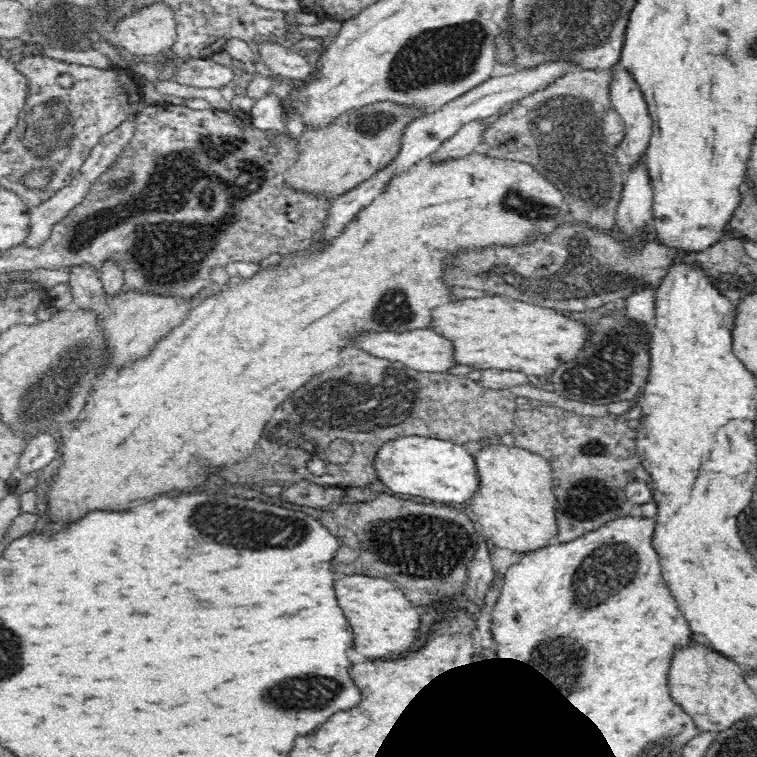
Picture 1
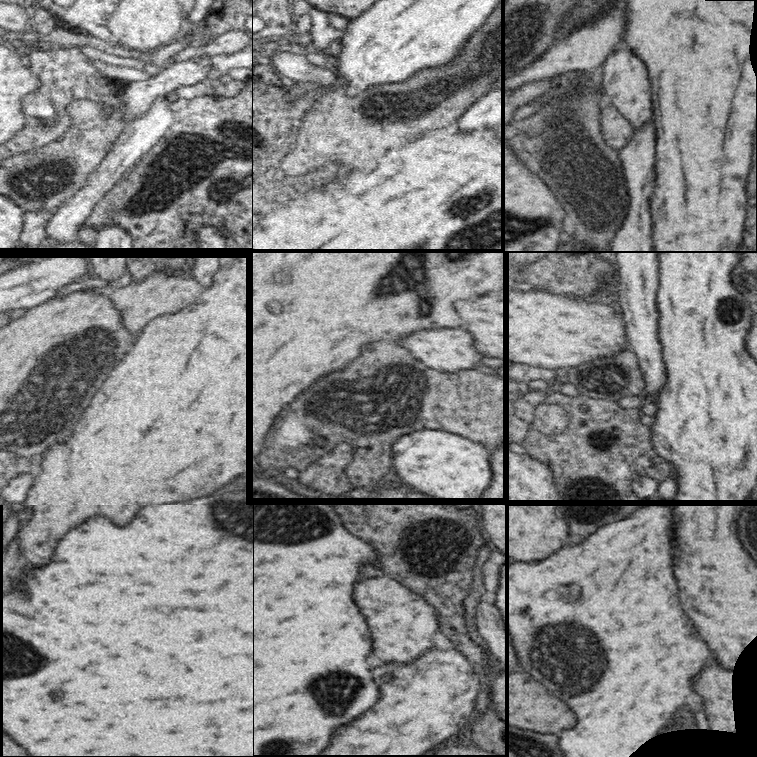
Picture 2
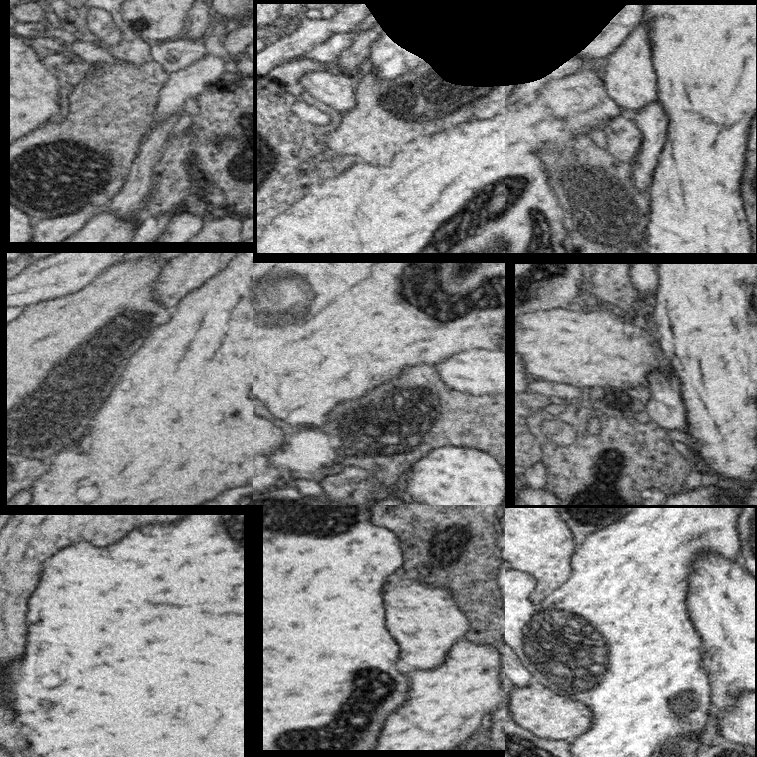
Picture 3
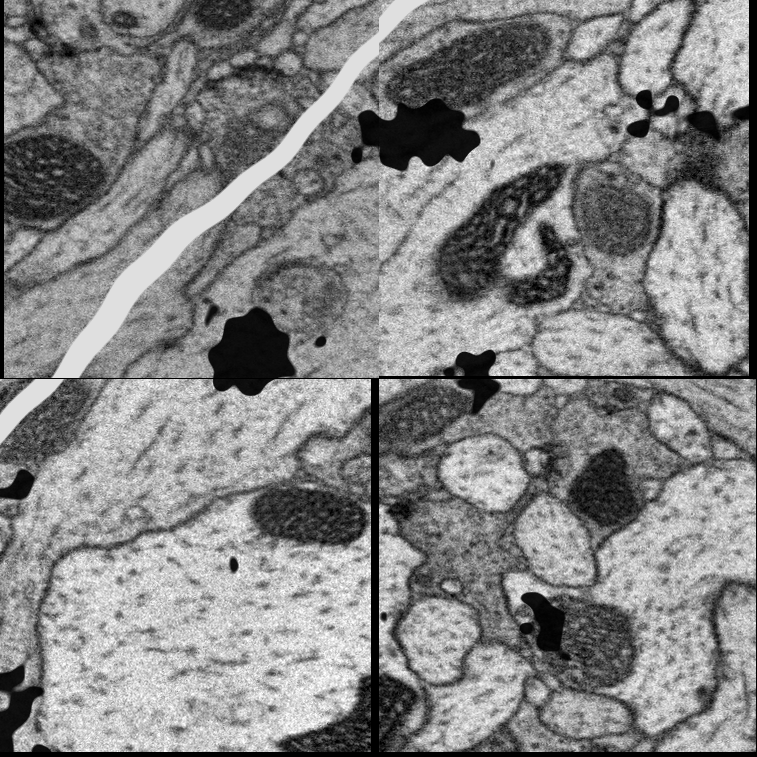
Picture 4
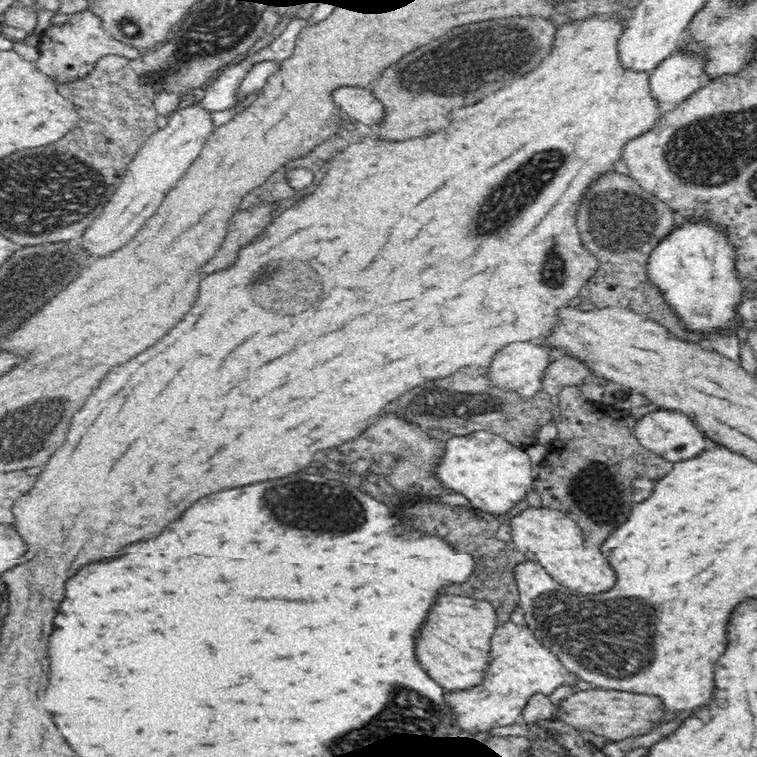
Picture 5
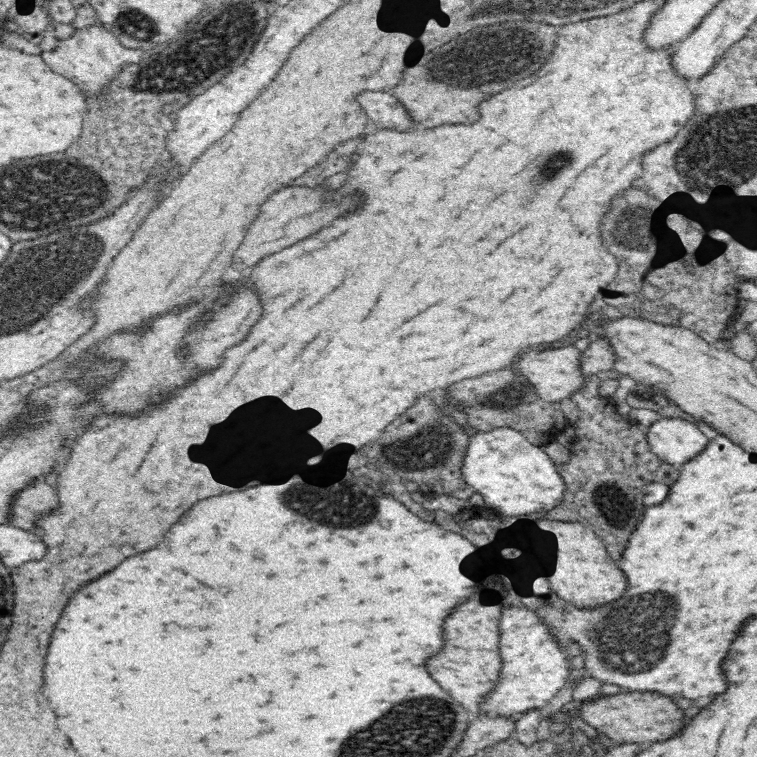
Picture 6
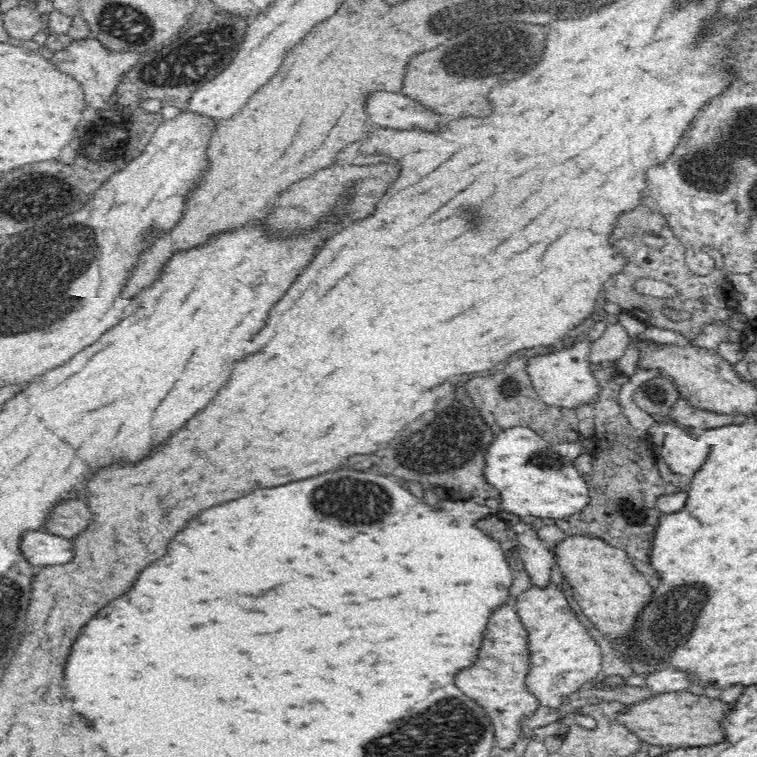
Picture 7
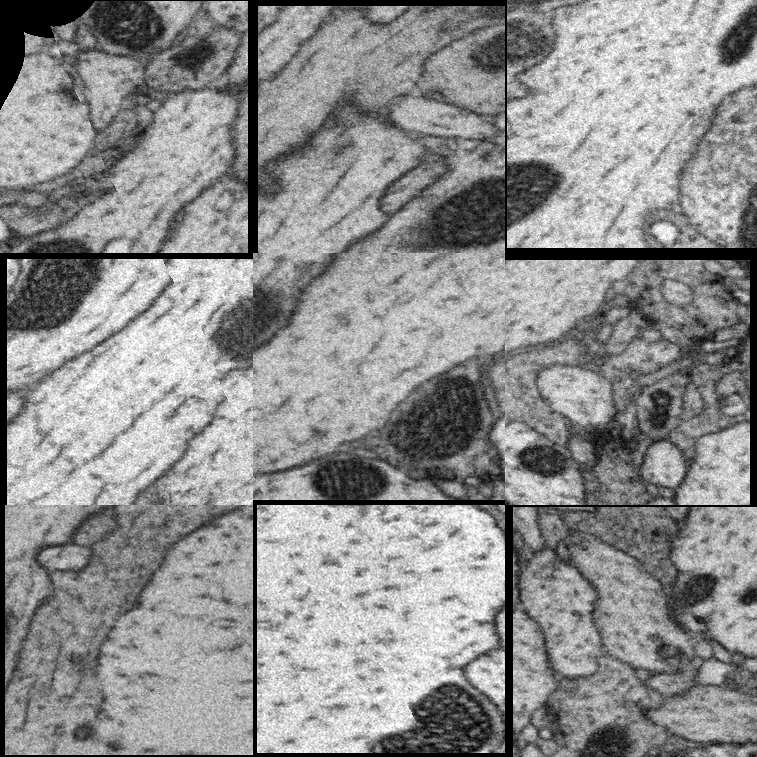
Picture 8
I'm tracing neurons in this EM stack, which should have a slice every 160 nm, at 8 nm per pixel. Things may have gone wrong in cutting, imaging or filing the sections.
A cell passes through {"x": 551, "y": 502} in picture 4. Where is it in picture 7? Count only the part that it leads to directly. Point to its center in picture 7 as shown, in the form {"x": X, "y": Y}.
{"x": 611, "y": 592}

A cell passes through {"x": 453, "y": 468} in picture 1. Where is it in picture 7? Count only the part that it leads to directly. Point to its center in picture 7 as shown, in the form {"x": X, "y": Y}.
{"x": 536, "y": 479}

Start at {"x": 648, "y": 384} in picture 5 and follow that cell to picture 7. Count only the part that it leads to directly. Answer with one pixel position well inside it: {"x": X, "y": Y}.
{"x": 701, "y": 374}

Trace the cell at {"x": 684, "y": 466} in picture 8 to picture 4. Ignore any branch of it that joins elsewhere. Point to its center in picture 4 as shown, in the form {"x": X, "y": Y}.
{"x": 673, "y": 422}

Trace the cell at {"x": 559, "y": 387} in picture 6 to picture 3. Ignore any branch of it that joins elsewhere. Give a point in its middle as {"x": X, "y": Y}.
{"x": 475, "y": 373}

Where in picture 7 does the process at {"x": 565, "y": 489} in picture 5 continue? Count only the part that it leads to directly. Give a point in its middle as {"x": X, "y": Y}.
{"x": 625, "y": 484}

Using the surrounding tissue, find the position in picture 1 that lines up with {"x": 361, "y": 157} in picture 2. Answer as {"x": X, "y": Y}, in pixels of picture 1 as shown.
{"x": 365, "y": 161}

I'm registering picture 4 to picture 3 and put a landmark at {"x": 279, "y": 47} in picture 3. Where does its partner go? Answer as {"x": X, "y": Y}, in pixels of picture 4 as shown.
{"x": 272, "y": 37}

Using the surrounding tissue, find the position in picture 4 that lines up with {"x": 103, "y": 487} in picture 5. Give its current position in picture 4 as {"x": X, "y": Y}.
{"x": 108, "y": 486}

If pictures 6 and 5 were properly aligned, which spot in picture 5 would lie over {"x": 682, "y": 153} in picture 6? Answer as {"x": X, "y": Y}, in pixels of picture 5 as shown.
{"x": 675, "y": 154}

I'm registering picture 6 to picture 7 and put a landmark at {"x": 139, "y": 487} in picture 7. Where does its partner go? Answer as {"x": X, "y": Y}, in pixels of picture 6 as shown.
{"x": 130, "y": 485}

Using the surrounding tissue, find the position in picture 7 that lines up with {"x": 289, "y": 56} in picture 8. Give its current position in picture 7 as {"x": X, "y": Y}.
{"x": 279, "y": 56}

